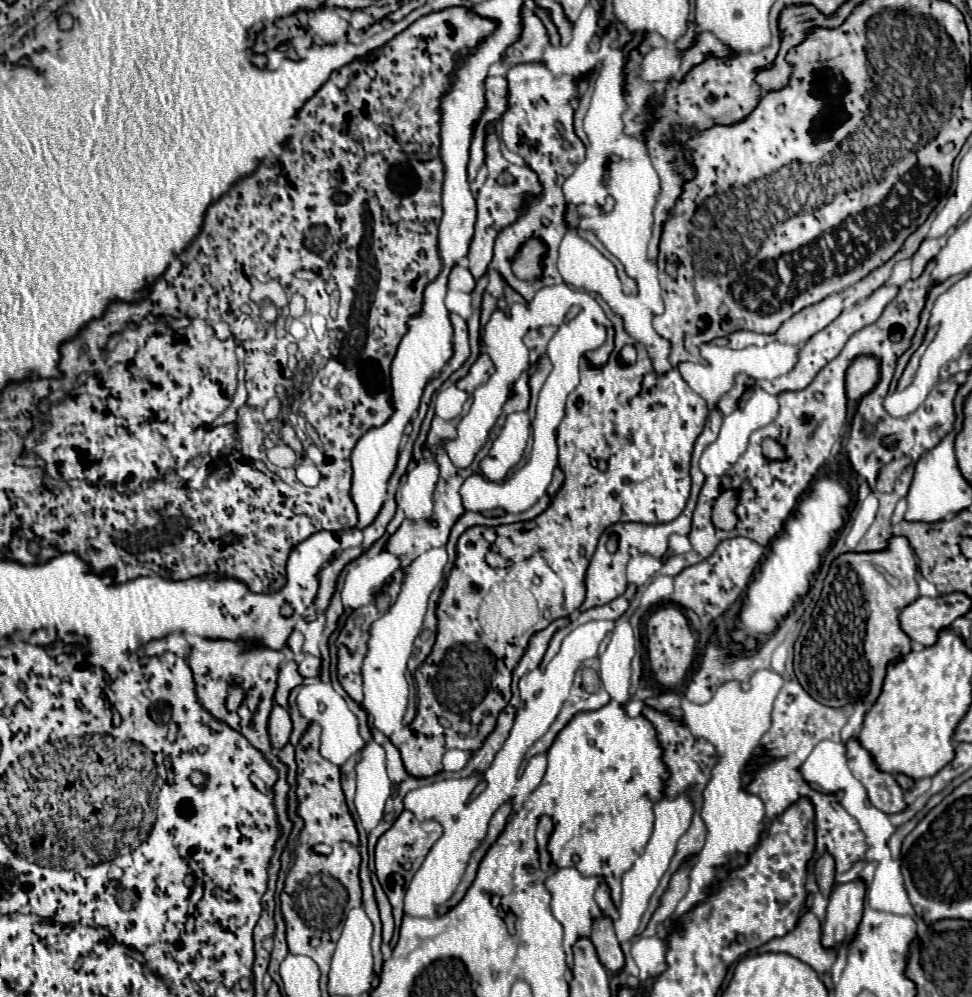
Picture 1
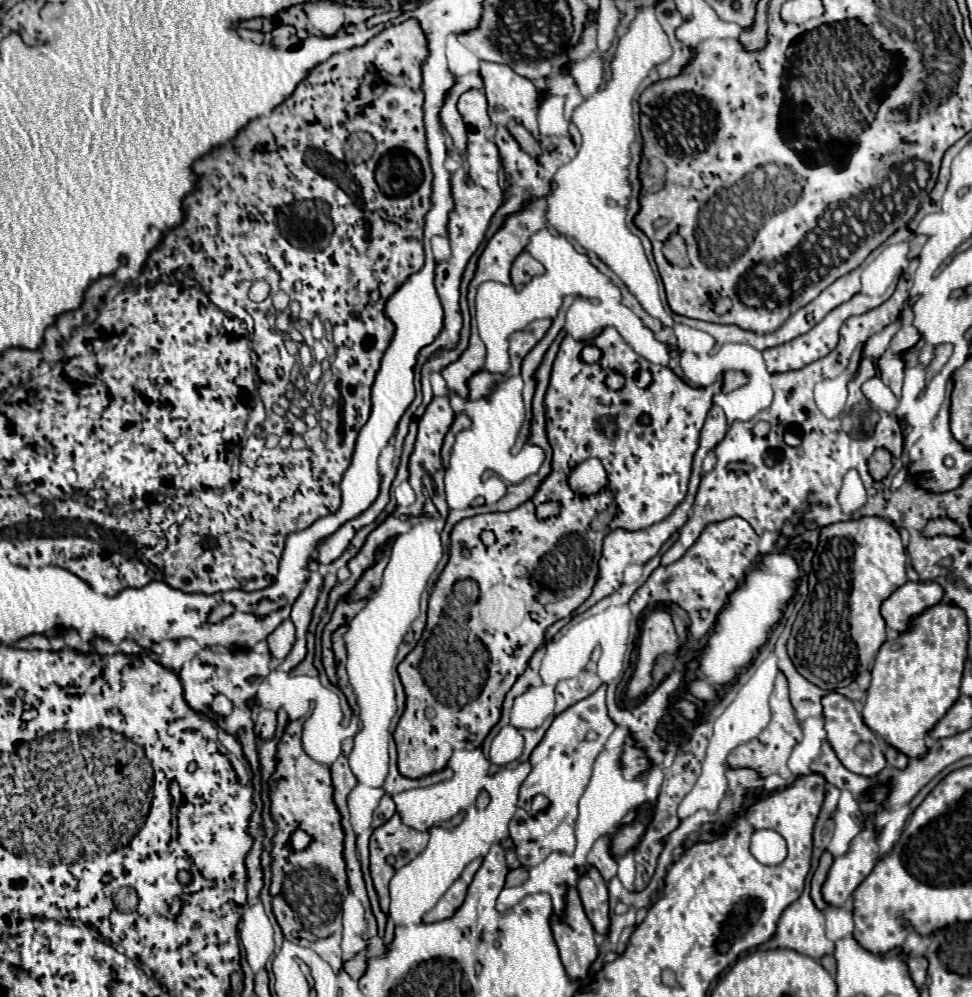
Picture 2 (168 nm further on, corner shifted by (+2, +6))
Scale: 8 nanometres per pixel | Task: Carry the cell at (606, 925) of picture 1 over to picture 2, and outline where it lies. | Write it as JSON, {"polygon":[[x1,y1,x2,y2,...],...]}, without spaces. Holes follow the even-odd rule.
{"polygon":[[588,869,578,879,578,893,584,905,584,911,598,935,608,935,610,929,610,907,608,907,608,889,606,881,596,869]]}

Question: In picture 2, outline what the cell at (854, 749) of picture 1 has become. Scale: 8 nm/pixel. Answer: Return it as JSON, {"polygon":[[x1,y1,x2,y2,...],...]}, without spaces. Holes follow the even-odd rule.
{"polygon":[[828,693,822,699,822,705,824,705,824,723,826,723,824,727,828,731,828,743,832,745,834,753,838,755,842,765,846,769,850,769,852,773,858,773,864,777,876,777,886,767,886,759,882,753,884,747,882,747,882,741,876,737,876,733,872,733,864,725,862,715,854,707,854,703,840,693]]}

